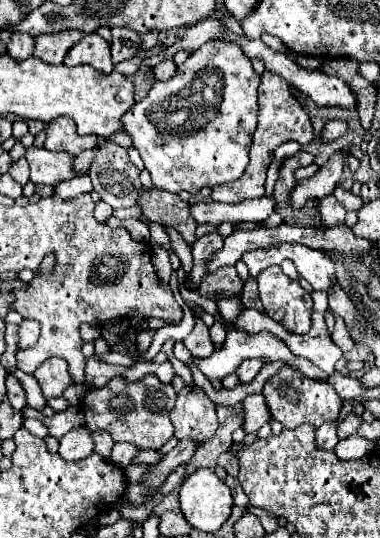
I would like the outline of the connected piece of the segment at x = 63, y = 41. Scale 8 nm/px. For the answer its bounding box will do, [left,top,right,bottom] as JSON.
[33,30,83,64]

